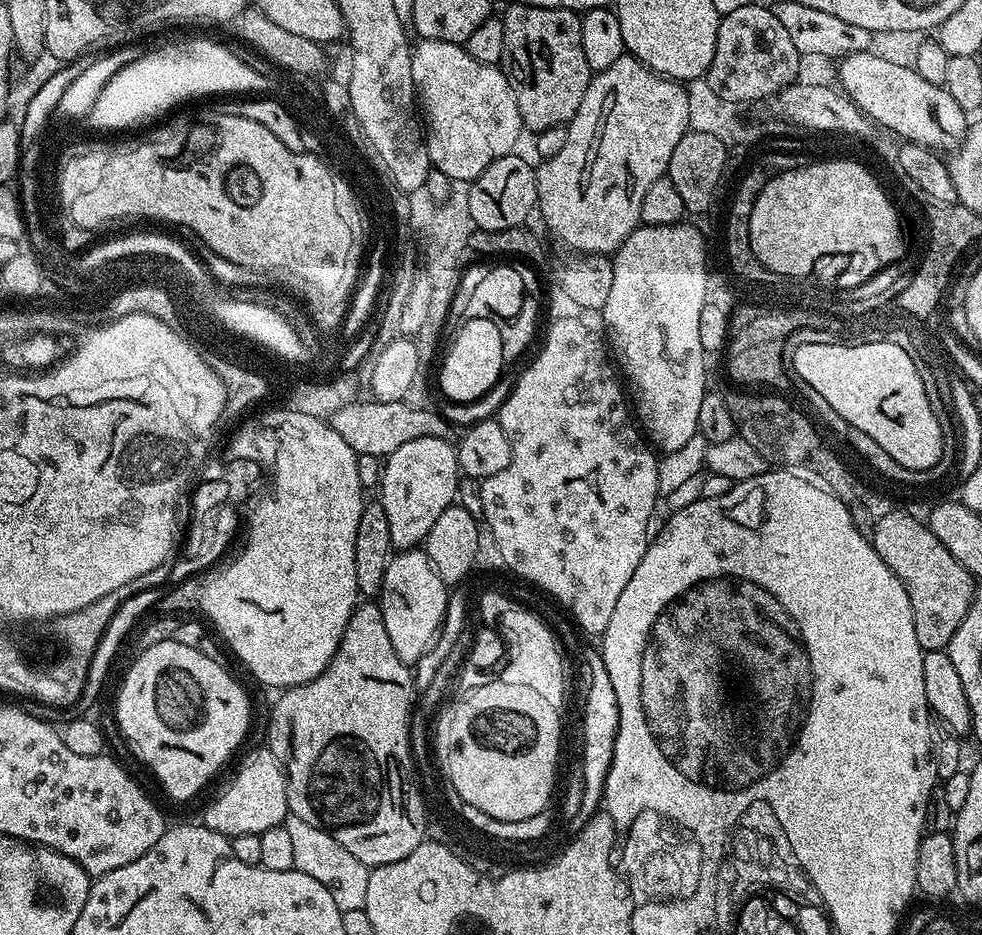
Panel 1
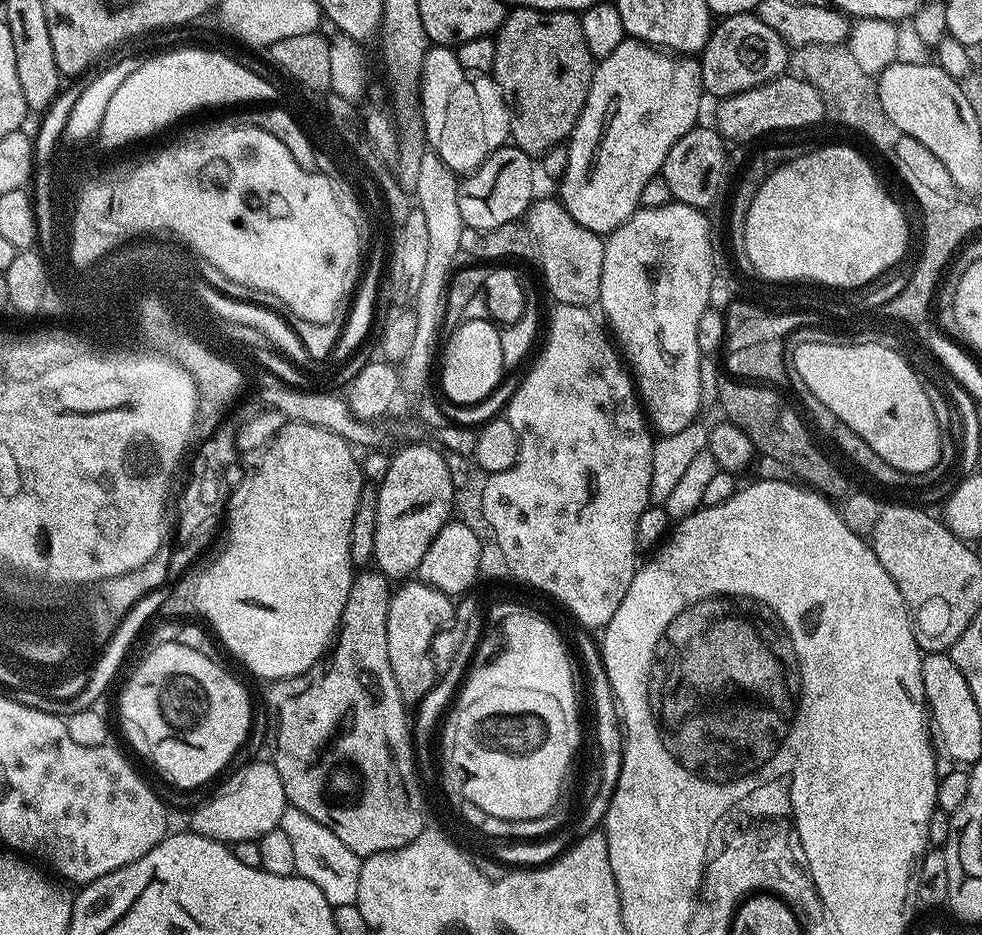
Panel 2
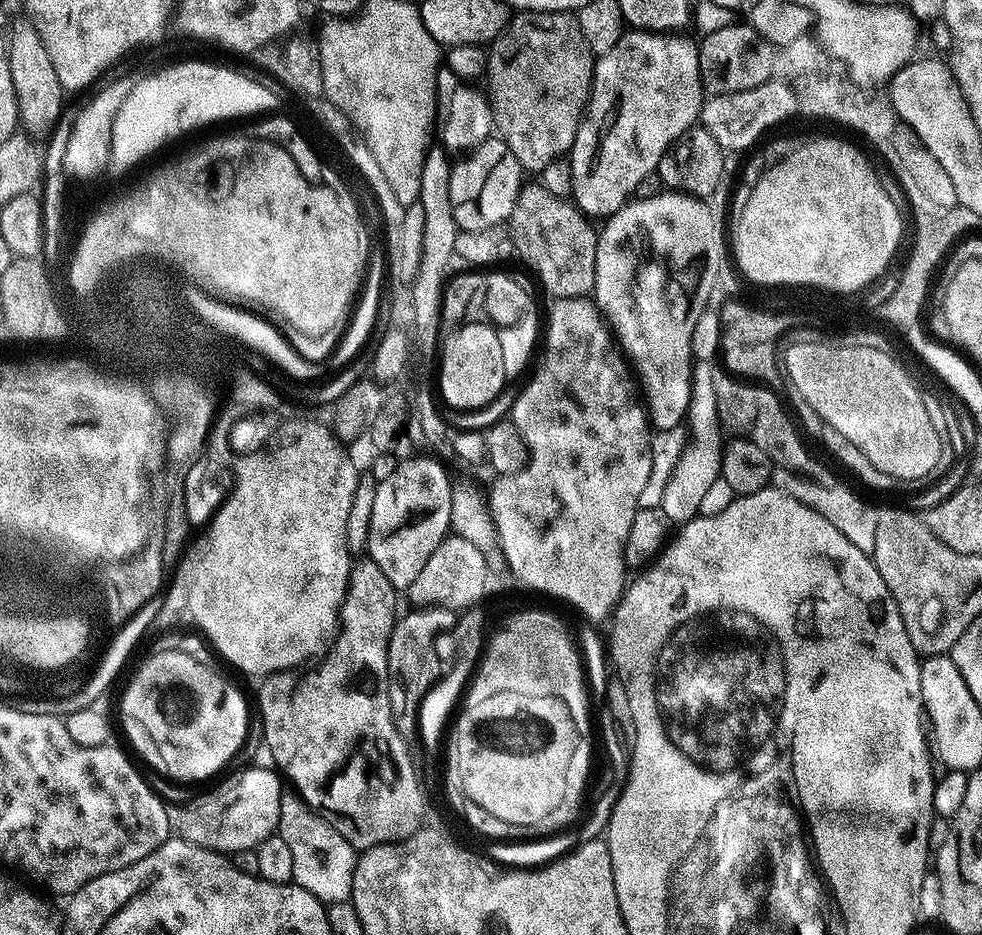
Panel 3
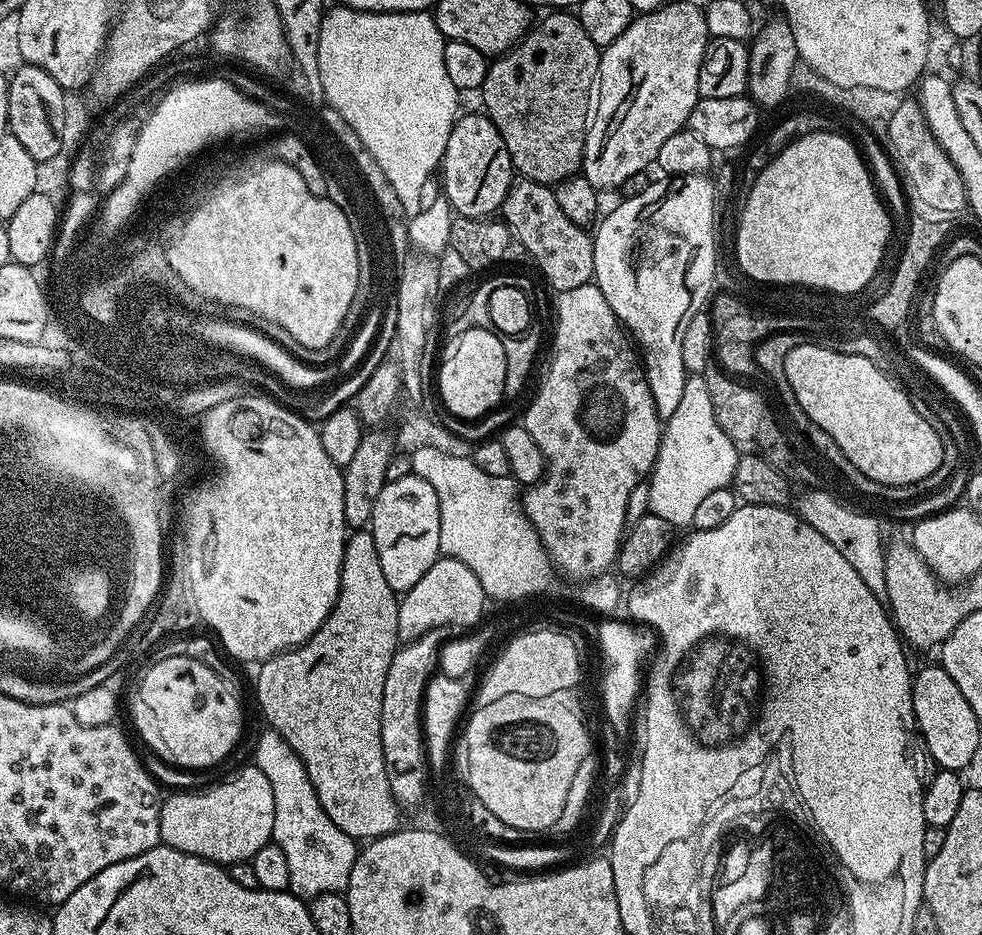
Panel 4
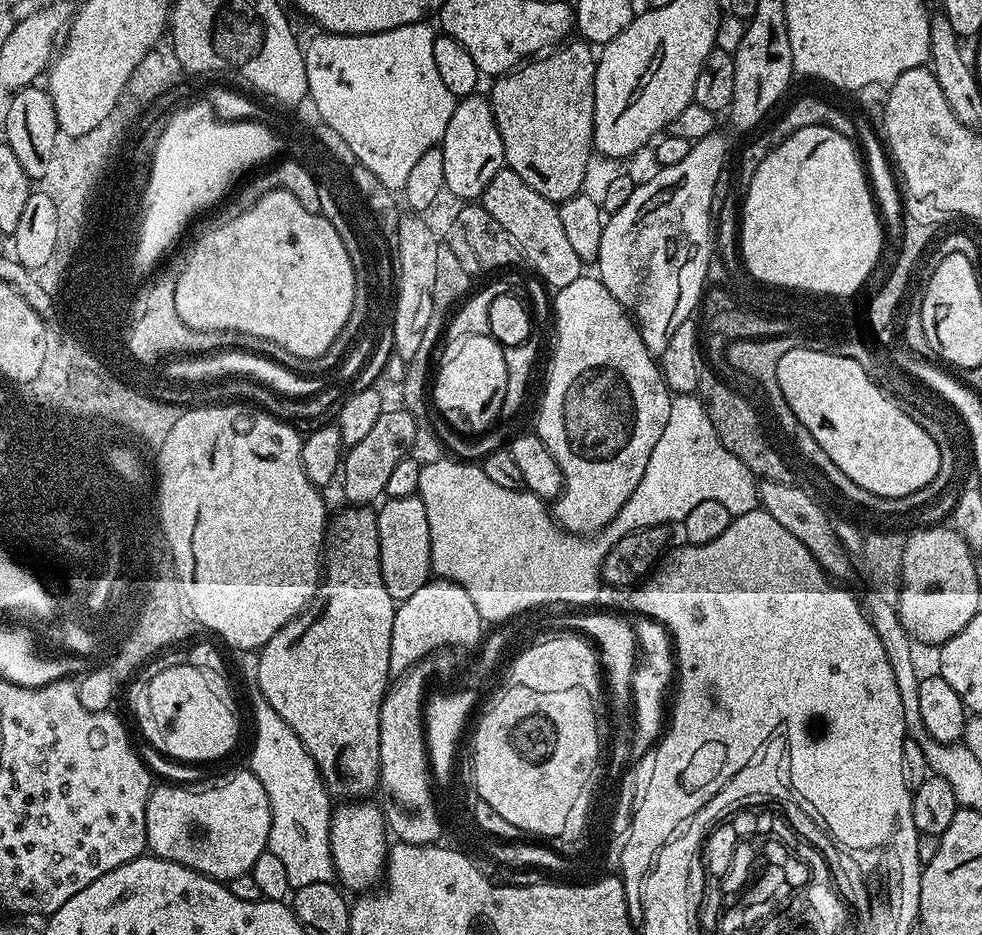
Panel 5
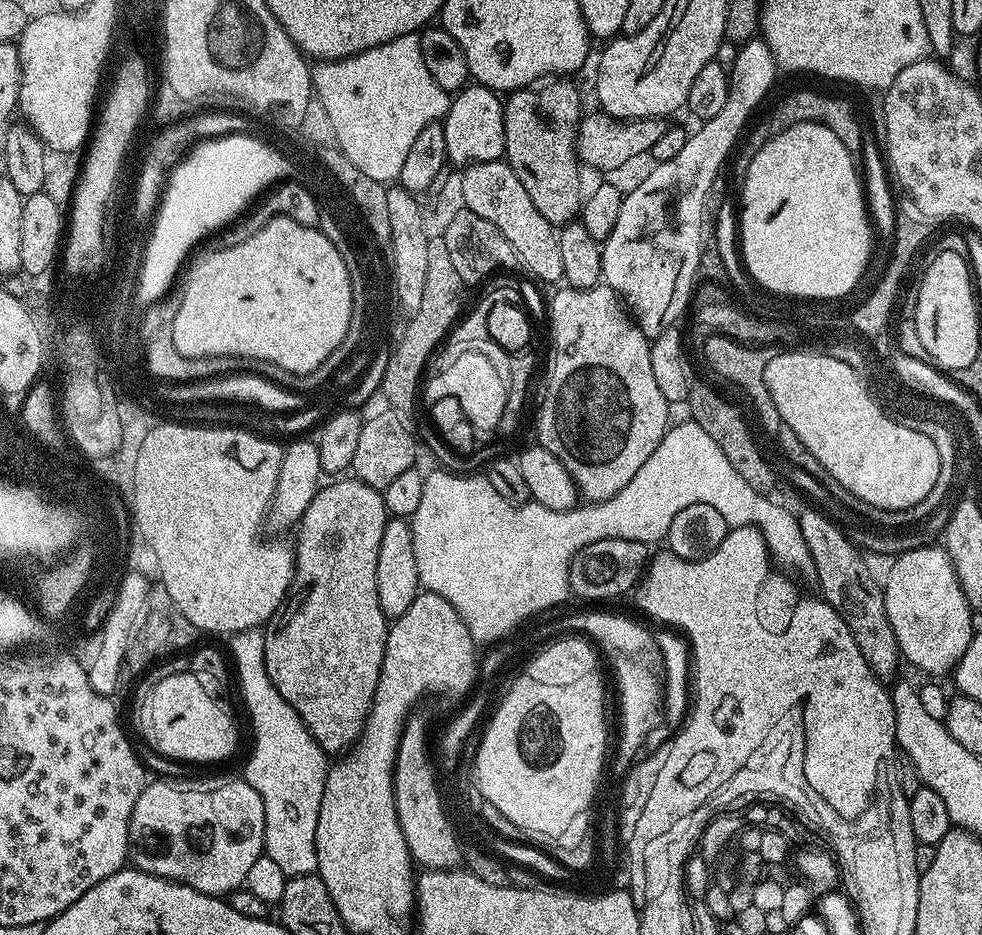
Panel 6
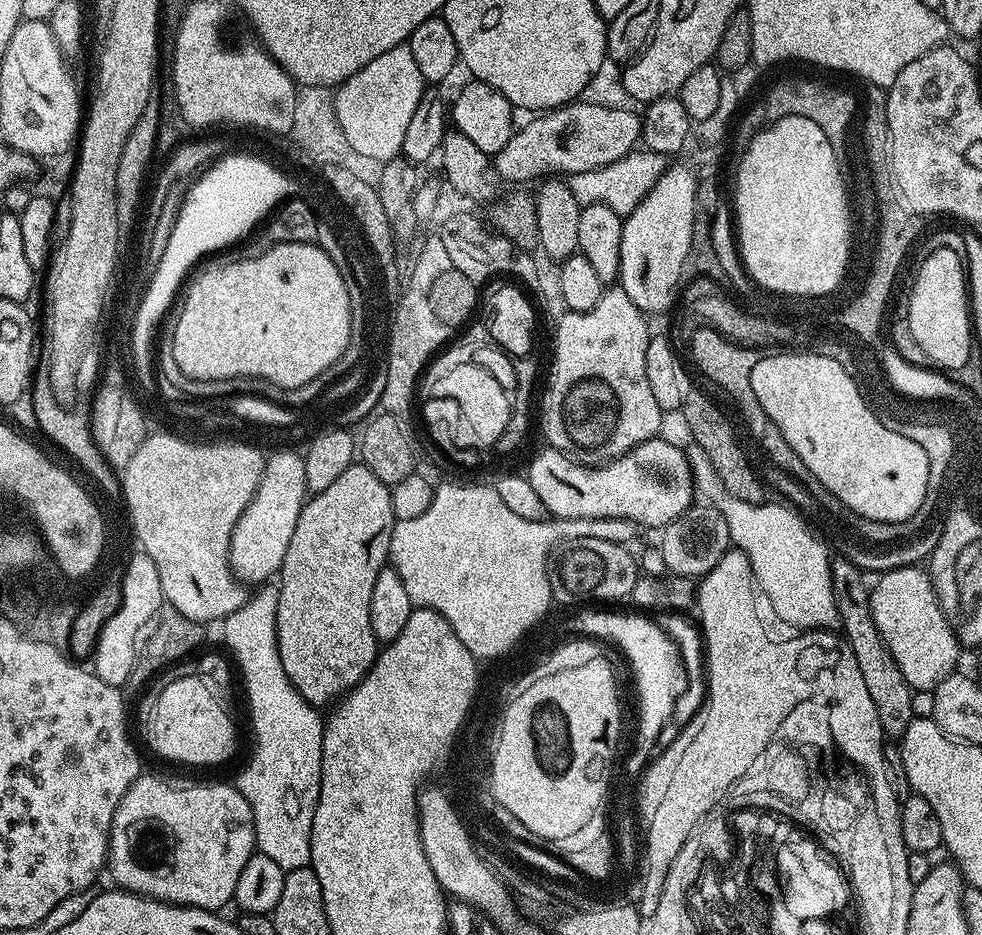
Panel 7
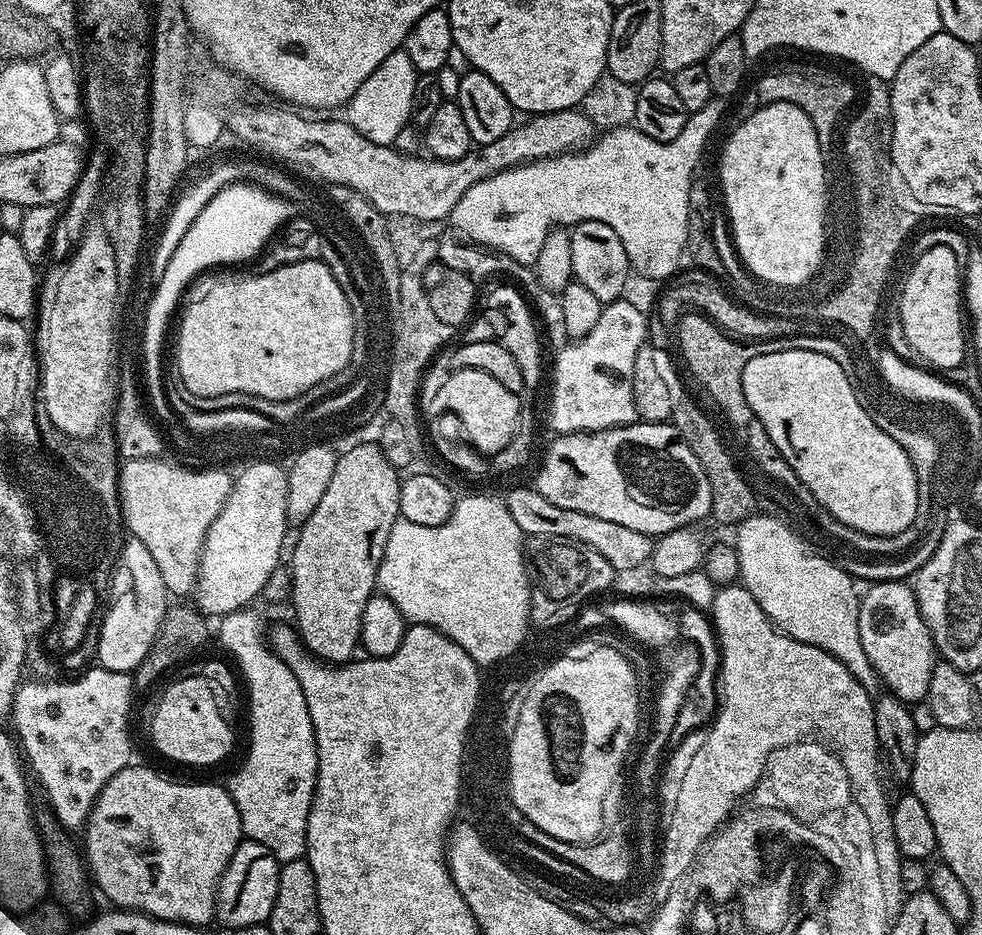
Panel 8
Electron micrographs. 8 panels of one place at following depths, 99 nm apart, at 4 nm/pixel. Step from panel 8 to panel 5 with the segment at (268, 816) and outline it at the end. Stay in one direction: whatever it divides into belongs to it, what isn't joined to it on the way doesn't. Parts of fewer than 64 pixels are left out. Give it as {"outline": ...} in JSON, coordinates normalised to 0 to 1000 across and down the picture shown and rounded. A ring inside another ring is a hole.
{"outline":[[[267,747],[261,753],[261,788],[257,791],[255,824],[267,836],[271,853],[275,853],[277,882],[272,910],[287,922],[297,951],[320,948],[320,943],[339,944],[342,927],[336,909],[336,883],[340,860],[334,842],[303,785]]]}

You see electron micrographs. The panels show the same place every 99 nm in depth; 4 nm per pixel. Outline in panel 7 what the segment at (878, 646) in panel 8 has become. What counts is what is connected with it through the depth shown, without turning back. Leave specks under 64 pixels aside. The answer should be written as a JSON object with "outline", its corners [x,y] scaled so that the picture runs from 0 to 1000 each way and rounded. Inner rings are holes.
{"outline":[[[928,605],[906,609],[895,617],[896,620],[886,629],[884,643],[890,661],[890,670],[894,670],[894,678],[902,687],[906,699],[910,699],[910,708],[914,708],[914,717],[919,717],[919,725],[934,740],[948,740],[964,725],[968,719],[975,718],[980,698],[980,690],[975,684],[971,674],[965,667],[961,653],[953,639],[953,629],[949,625],[948,615],[939,610],[940,606]]]}

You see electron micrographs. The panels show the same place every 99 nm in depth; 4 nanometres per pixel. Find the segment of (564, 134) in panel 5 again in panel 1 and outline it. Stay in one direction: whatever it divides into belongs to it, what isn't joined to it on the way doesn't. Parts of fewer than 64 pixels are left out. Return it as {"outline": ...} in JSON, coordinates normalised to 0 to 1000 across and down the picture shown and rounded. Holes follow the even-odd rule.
{"outline":[[[537,2],[521,4],[511,13],[513,39],[511,62],[508,72],[522,94],[526,106],[531,130],[539,142],[560,139],[560,135],[576,135],[585,126],[593,105],[597,102],[597,92],[604,83],[604,76],[597,66],[597,57],[593,55],[592,18],[580,9],[549,9]]]}

